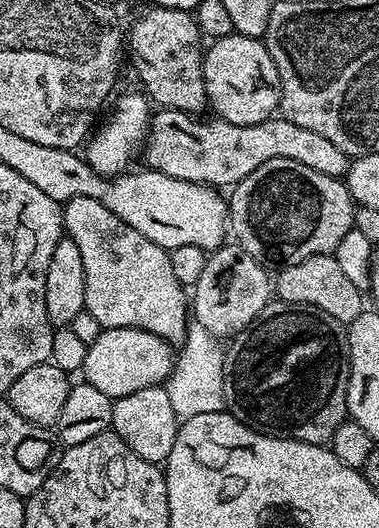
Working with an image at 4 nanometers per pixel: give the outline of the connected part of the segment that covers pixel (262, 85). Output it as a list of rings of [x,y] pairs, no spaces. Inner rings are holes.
[[[232,34],[222,39],[214,39],[204,52],[203,81],[209,107],[220,118],[235,125],[255,125],[264,119],[274,118],[281,106],[281,82],[271,61],[271,53],[261,39],[246,35]]]

